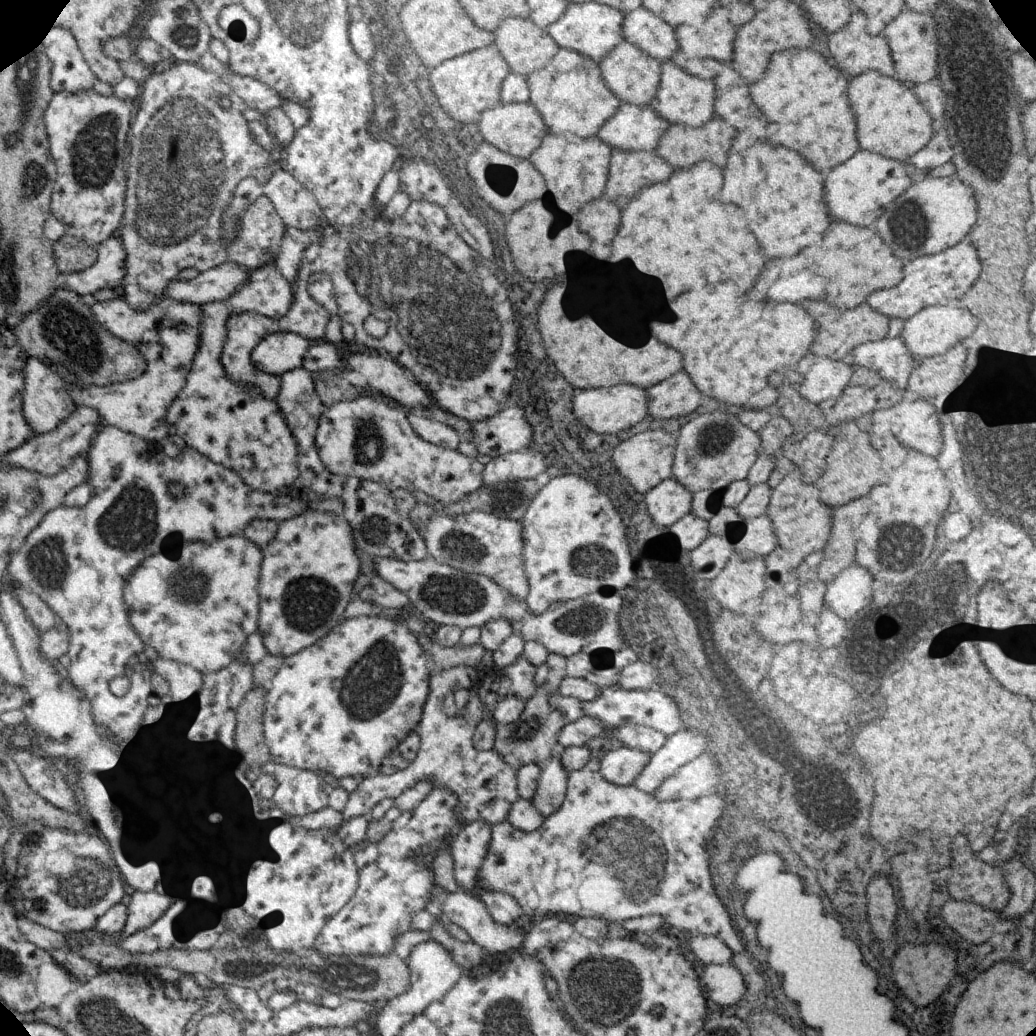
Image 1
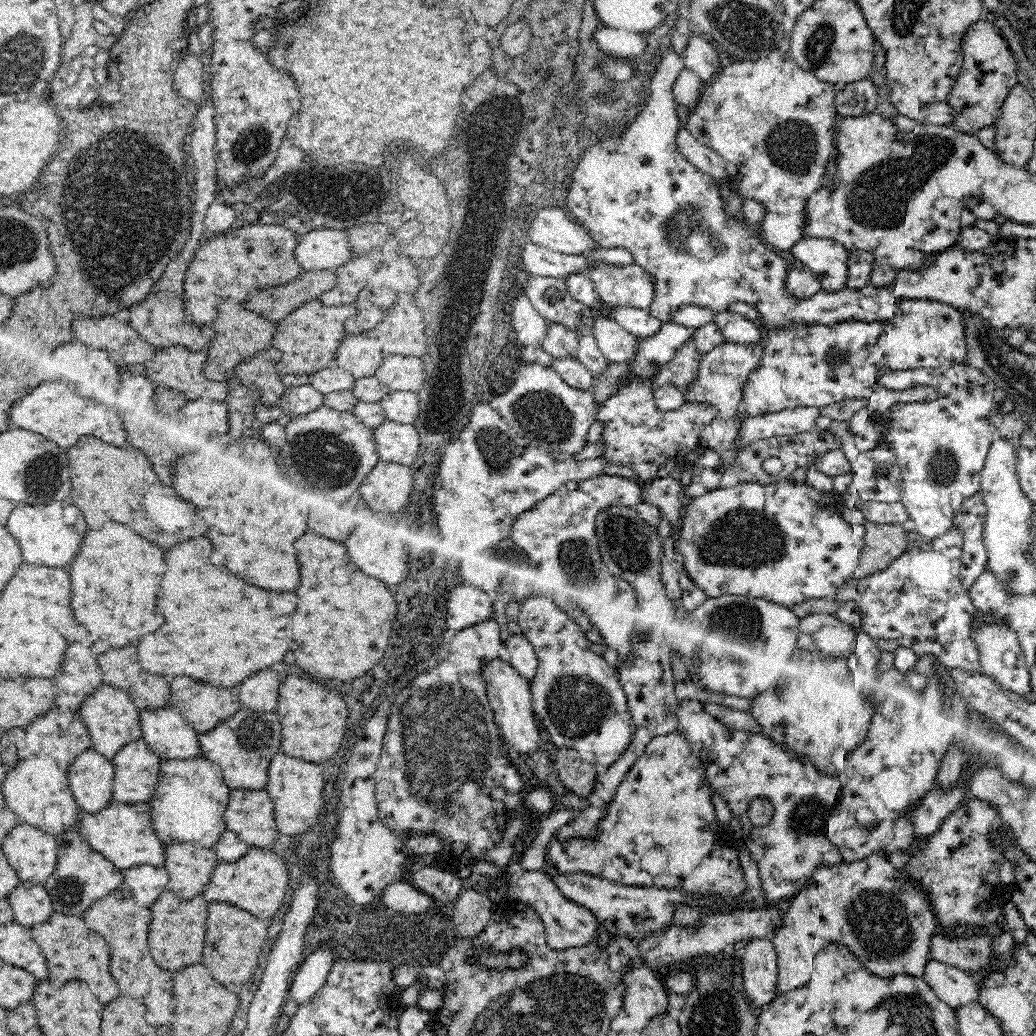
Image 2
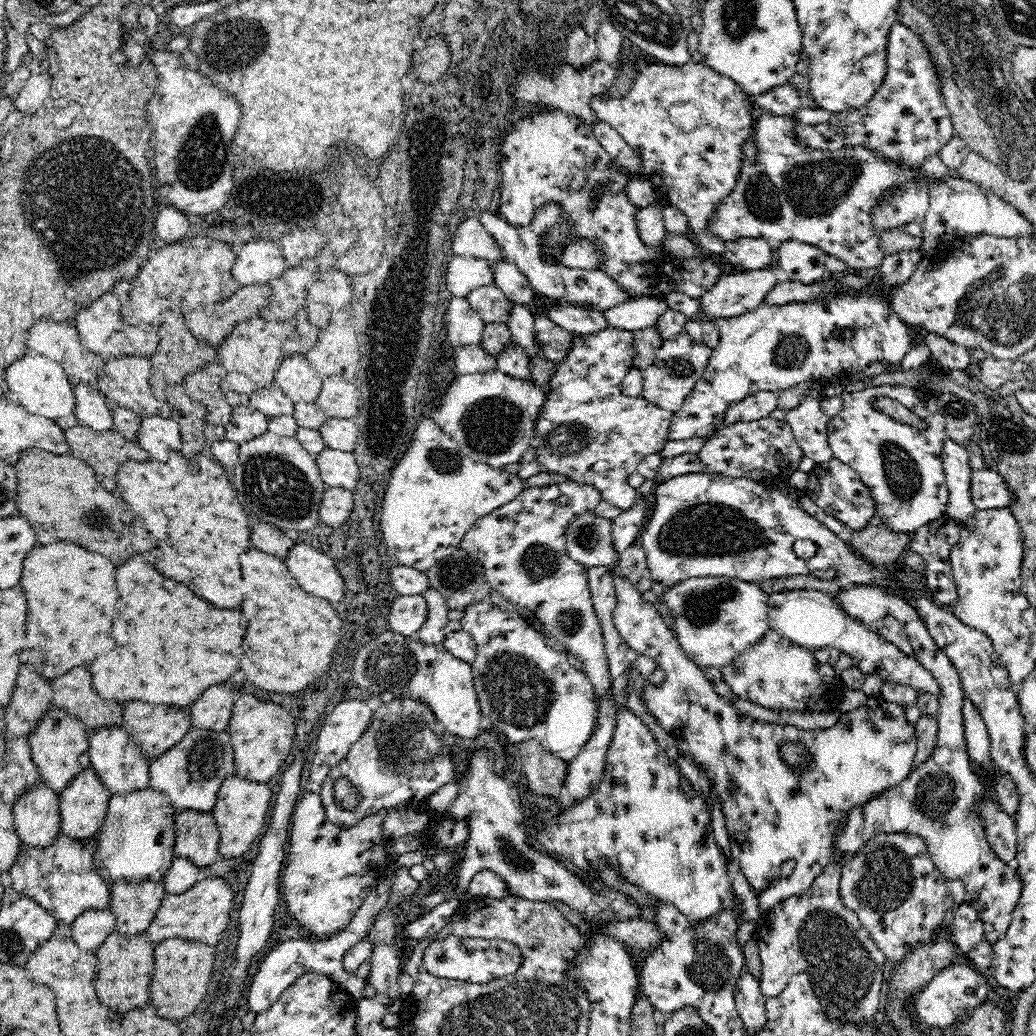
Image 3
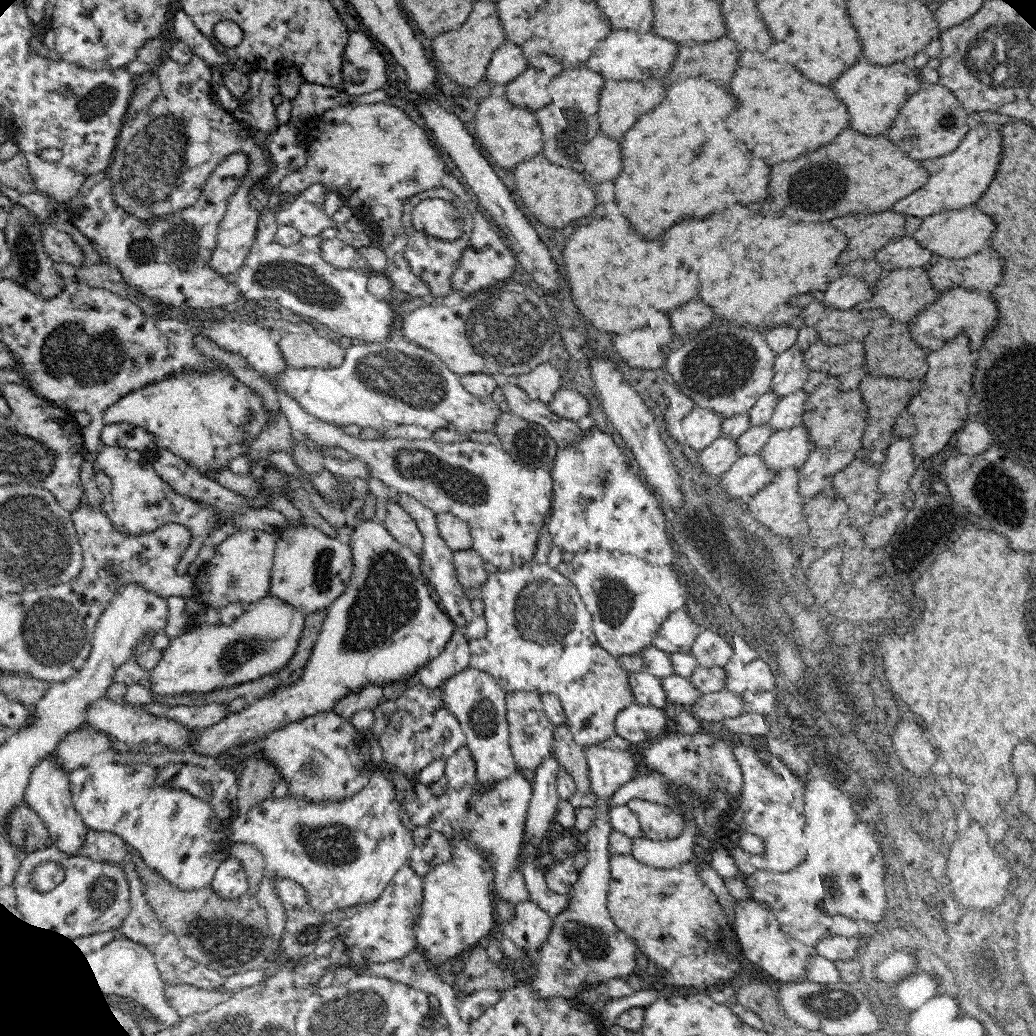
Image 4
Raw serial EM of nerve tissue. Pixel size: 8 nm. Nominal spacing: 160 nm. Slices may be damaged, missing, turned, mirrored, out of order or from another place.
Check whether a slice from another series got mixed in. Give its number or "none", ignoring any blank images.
none

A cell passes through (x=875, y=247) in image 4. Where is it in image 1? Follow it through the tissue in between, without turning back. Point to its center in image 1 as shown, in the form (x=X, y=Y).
(x=839, y=333)

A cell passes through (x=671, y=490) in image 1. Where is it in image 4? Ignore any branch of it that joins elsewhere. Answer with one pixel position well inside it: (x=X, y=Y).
(x=699, y=429)

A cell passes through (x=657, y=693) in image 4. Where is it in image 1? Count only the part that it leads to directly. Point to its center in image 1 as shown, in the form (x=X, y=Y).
(x=577, y=733)

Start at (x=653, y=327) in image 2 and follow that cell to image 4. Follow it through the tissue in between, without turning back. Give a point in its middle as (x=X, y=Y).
(x=638, y=722)

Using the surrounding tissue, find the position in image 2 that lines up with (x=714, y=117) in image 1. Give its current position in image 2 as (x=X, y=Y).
(x=115, y=690)

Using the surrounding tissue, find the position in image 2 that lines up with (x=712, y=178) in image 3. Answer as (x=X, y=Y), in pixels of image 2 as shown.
(x=780, y=180)

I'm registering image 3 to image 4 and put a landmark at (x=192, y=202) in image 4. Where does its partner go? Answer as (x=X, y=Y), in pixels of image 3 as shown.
(x=513, y=974)

